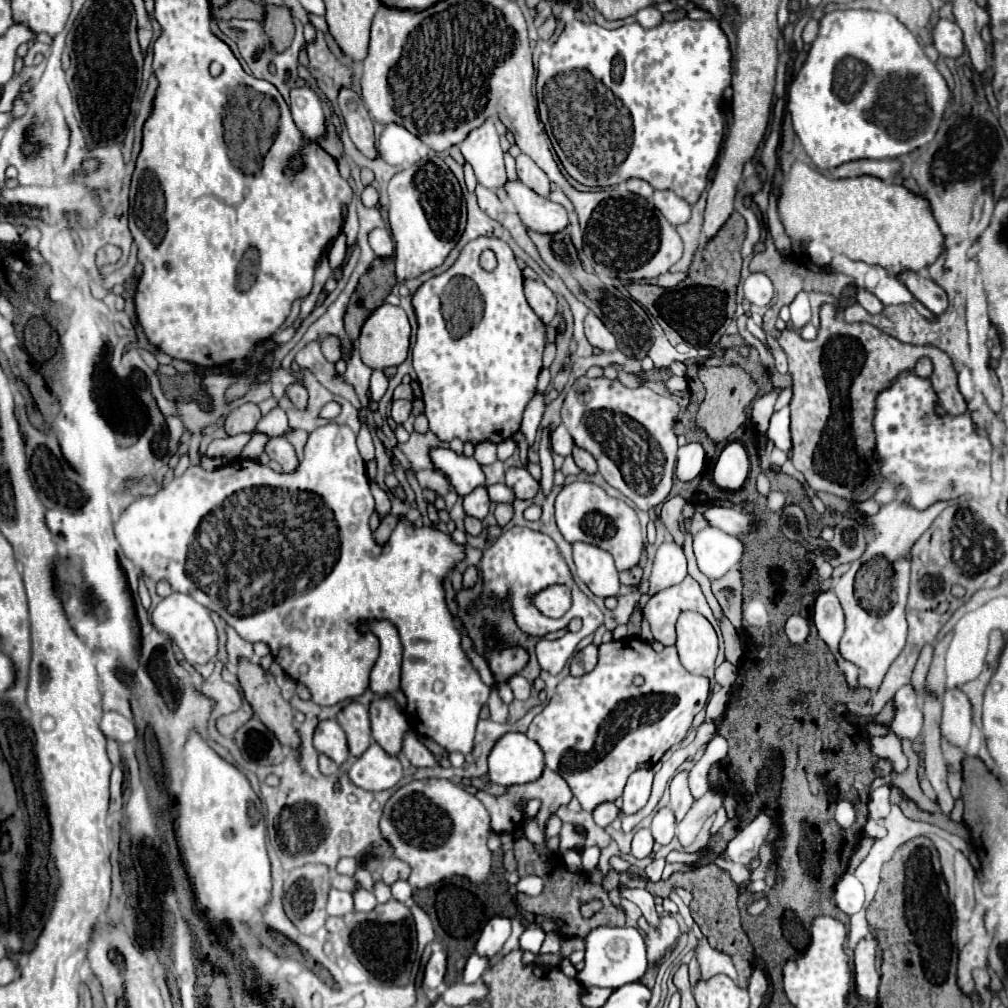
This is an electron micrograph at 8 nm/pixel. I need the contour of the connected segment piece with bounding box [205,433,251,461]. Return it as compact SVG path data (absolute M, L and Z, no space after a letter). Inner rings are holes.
M241 433L241 435L235 435L235 437L225 437L225 439L215 439L211 445L209 445L209 449L207 449L207 457L225 457L227 461L231 461L231 459L235 459L235 457L239 457L241 455L241 451L243 451L243 447L247 445L247 441L251 439L251 435L245 435L245 433Z

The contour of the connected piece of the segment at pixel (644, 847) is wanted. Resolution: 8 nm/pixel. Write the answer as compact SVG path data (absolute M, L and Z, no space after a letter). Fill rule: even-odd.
M637 829L635 835L633 835L631 853L633 853L637 859L643 859L643 857L651 855L651 851L653 851L653 843L655 843L655 841L653 841L649 829Z

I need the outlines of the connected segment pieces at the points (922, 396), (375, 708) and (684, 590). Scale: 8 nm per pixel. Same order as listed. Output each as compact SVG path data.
M911 371L901 373L893 385L879 393L877 413L875 413L875 431L877 431L877 453L881 455L881 473L891 481L901 485L907 491L905 501L917 509L927 509L939 499L957 499L961 495L983 495L991 483L991 453L993 445L987 437L977 435L971 415L935 415L937 395L929 379L921 379Z
M391 695L375 697L369 705L371 713L371 729L373 739L389 753L395 755L401 751L405 731L409 729L409 723L401 709L397 707L397 701Z
M685 577L683 583L667 587L653 595L643 607L643 617L649 621L653 637L663 645L675 645L675 621L681 611L695 609L719 631L719 623L713 617L699 583L693 577Z

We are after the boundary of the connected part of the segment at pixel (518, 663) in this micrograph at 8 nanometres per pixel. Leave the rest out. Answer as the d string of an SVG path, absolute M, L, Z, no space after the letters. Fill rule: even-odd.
M511 647L511 649L503 649L503 651L493 651L487 653L487 661L491 667L491 673L495 675L495 679L499 681L499 695L505 703L513 701L513 691L507 685L507 677L515 675L517 671L521 671L527 663L527 653L521 647Z

